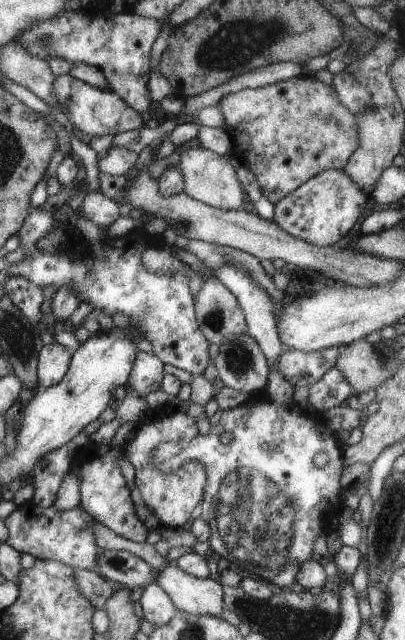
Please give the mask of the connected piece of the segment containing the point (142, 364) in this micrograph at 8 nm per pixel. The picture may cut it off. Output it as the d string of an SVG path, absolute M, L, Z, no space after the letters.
M137 351L135 353L126 386L130 386L139 397L152 393L160 388L163 363L151 352Z

